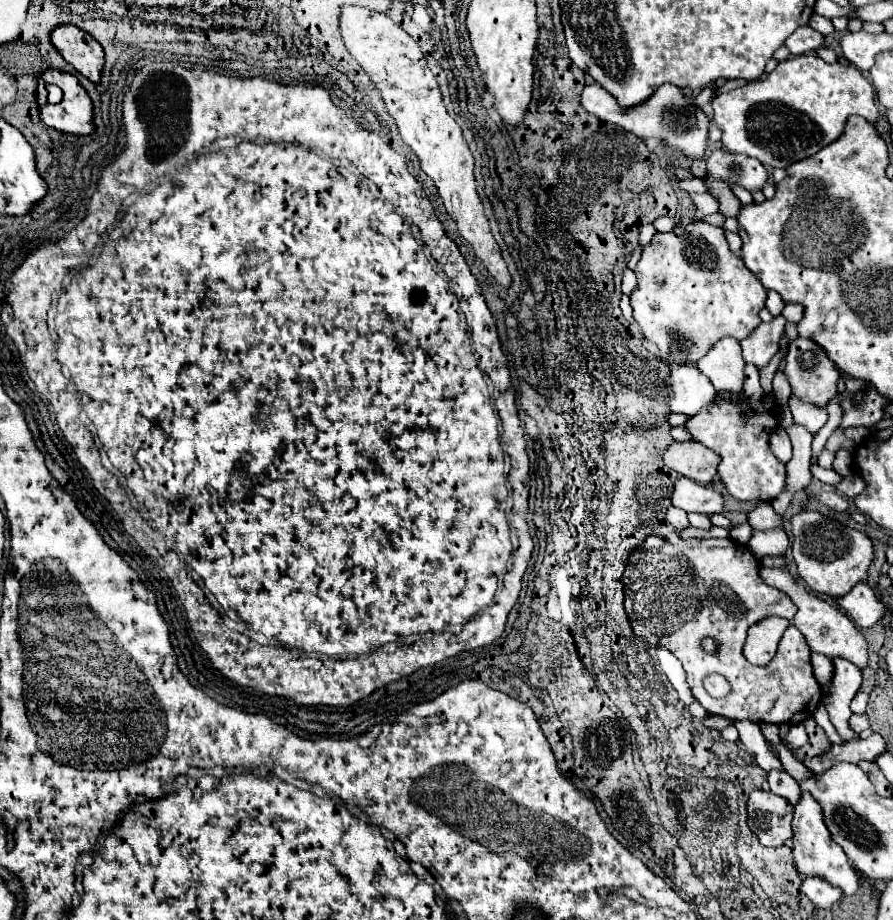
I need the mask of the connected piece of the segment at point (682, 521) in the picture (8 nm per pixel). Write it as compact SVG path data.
M670 507L668 513L666 513L666 517L668 517L668 521L670 521L676 529L684 529L684 527L690 525L690 523L688 523L688 515L686 515L682 509L678 509L678 507Z

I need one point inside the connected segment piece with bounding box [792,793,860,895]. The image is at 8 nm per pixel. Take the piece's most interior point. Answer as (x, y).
(815, 853)

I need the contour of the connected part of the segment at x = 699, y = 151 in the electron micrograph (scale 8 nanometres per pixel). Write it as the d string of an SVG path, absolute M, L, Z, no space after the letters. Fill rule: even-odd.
M596 83L584 87L580 101L586 111L594 113L602 121L610 121L614 125L624 127L640 139L656 139L666 147L684 153L692 161L704 157L704 151L708 147L710 117L694 105L692 97L686 97L684 91L674 85L660 85L646 101L642 101L642 105L636 105L636 109L620 109L618 101L614 101L614 97L610 97L610 93L606 93L606 89Z

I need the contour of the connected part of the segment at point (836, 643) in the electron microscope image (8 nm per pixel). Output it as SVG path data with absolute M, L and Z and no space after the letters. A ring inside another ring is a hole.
M814 599L806 603L806 613L808 615L796 615L792 623L798 625L798 629L806 635L806 641L810 645L812 651L816 653L824 653L826 657L846 657L852 663L856 663L860 669L866 667L868 663L868 653L866 653L866 641L864 637L858 633L858 629L854 627L854 623L848 619L848 615L844 615L838 607L832 607L826 601Z

